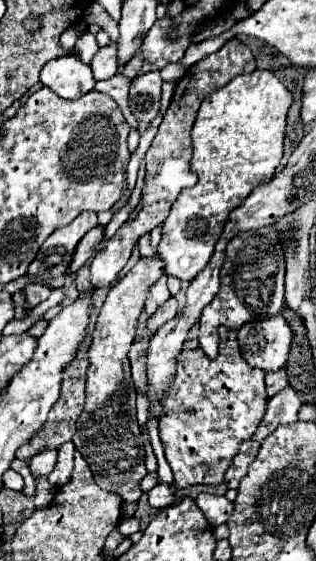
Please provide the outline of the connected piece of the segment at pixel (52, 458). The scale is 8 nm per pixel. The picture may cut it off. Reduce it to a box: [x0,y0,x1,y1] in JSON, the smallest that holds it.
[29,449,57,479]

